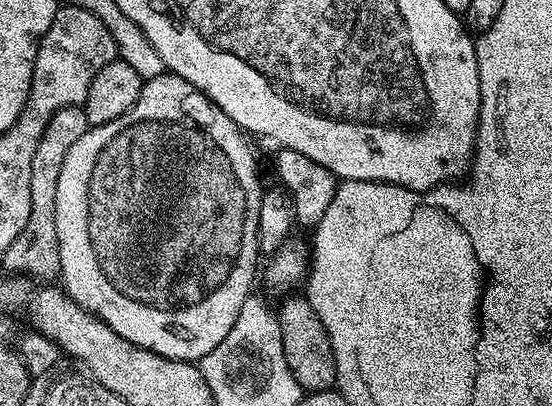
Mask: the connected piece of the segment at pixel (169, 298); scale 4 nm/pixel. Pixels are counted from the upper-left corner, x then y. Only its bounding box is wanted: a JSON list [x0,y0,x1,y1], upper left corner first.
[55,72,263,363]

